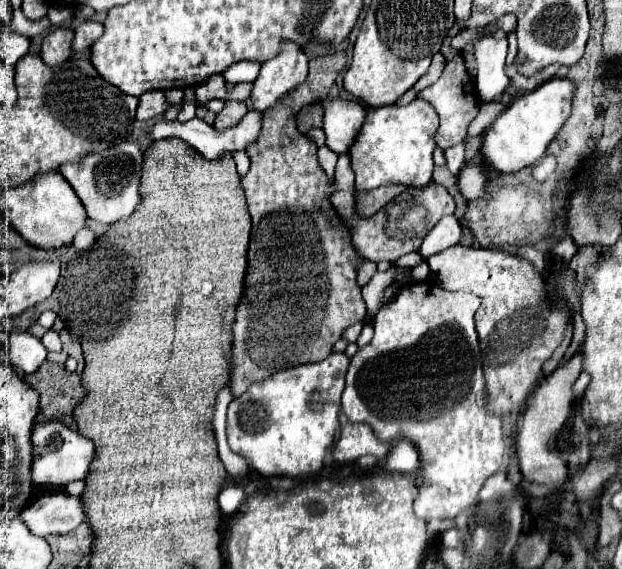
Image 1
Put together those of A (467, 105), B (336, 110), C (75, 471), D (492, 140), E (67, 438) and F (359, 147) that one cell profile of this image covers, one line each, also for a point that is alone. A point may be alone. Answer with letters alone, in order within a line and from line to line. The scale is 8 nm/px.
A
B
C E
D
F

